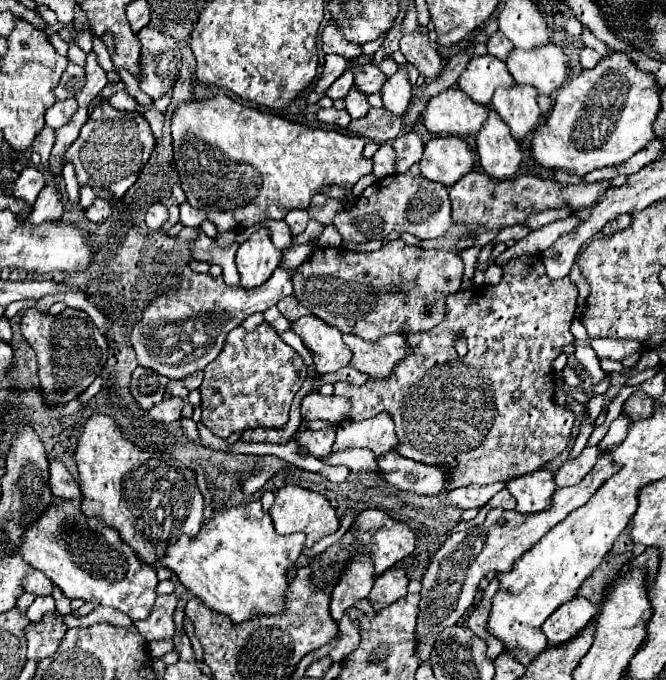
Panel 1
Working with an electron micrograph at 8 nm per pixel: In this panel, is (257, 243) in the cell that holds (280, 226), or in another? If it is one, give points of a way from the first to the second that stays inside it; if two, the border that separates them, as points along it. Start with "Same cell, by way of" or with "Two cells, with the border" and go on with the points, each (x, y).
Two cells, with the border (256, 228), (267, 229), (269, 235), (271, 236), (272, 242), (275, 244), (275, 247), (278, 247), (282, 252)

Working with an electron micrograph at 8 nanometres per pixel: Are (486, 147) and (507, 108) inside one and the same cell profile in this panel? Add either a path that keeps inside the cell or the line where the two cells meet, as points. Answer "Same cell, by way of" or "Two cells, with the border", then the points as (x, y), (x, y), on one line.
Two cells, with the border (492, 104), (493, 109), (495, 109), (495, 111), (501, 116), (501, 119), (503, 119), (503, 121), (509, 126), (511, 135), (519, 142)

